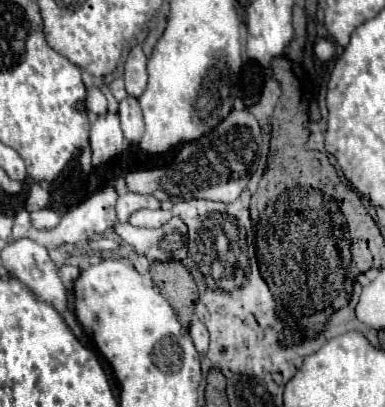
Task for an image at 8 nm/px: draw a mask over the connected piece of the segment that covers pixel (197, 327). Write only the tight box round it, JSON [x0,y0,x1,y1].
[189,318,209,354]

